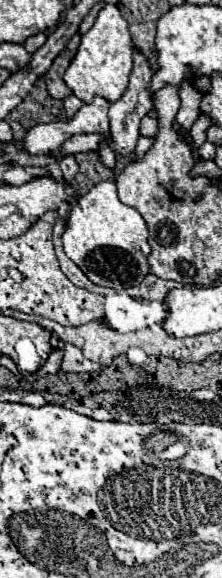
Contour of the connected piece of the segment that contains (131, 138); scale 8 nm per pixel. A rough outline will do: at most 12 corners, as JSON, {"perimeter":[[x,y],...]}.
{"perimeter":[[133,47],[133,71],[111,105],[113,151],[129,155],[139,123],[155,111],[149,59]]}

